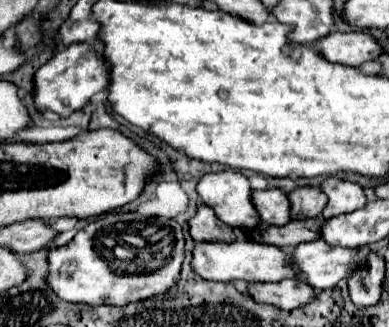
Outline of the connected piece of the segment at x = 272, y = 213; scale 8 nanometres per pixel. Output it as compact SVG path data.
M277 188L255 190L251 198L265 224L285 226L285 222L291 222L291 202L285 192L277 190Z

